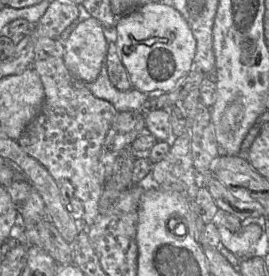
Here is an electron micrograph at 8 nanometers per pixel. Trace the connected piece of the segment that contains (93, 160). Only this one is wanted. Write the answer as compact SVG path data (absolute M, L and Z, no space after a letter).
M63 58L35 60L31 68L42 81L44 103L17 141L28 155L49 171L58 184L61 180L69 180L73 184L76 196L84 207L82 223L91 226L100 215L99 200L104 186L101 149L119 112L110 102L95 97L87 83L78 80L68 70Z

